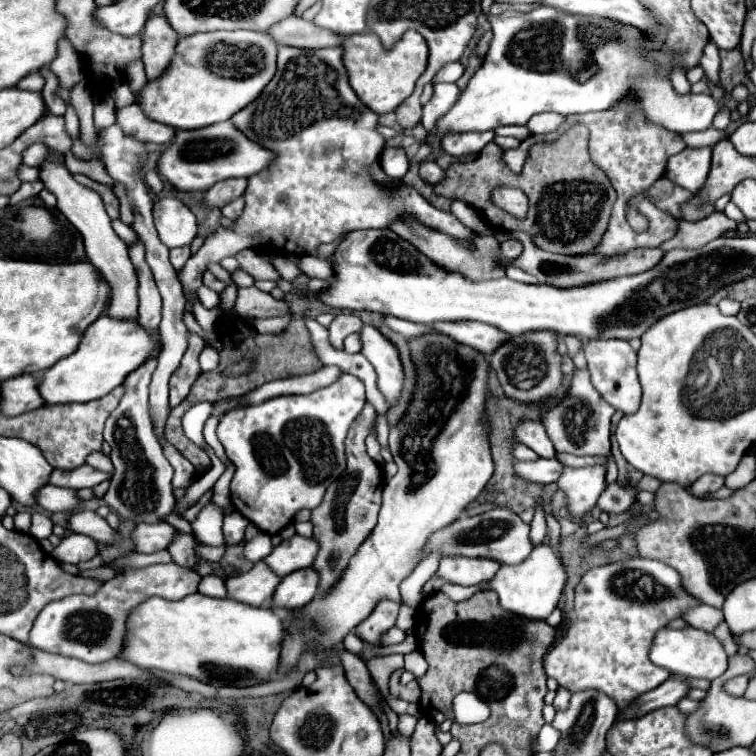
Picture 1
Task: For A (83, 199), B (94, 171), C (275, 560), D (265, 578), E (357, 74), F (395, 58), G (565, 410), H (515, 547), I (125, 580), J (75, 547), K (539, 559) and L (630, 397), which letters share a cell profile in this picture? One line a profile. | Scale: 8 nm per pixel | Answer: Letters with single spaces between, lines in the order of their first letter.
A
B
C
D
E F
G
H
I
J
K
L

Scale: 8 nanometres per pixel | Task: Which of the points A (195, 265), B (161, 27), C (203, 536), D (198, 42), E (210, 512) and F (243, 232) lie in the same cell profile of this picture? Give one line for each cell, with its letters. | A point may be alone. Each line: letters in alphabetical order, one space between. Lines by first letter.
A F
B
C E
D

